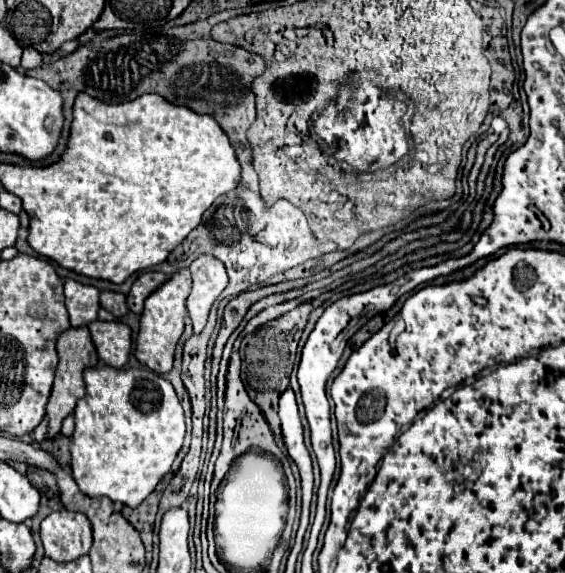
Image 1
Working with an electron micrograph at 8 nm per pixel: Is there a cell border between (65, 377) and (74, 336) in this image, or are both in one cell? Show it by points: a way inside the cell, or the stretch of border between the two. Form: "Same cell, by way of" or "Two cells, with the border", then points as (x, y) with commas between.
Same cell, by way of (61, 372)

